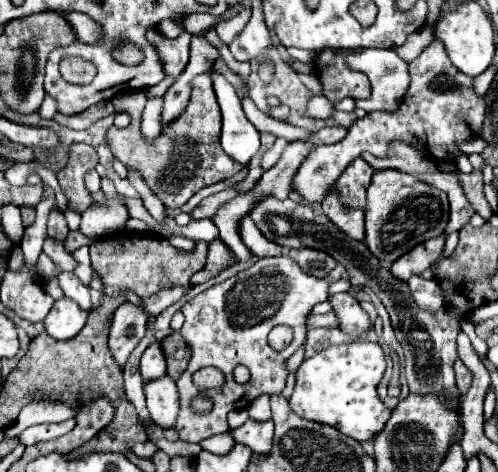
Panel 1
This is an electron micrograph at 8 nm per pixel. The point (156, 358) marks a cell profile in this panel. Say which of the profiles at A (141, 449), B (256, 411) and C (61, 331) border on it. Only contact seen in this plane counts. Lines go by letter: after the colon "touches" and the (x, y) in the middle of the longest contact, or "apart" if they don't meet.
A: apart
B: apart
C: apart

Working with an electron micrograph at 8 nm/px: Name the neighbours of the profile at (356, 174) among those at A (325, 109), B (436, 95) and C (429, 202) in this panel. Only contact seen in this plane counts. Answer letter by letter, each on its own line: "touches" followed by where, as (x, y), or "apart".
A: apart
B: touches (342, 172)
C: touches (366, 190)

